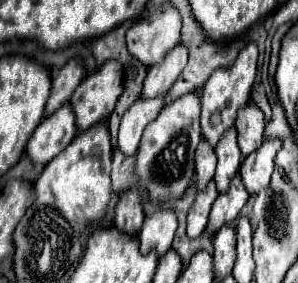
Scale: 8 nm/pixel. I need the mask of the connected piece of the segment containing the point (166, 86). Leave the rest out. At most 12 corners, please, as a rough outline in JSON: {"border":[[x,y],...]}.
{"border":[[176,45],[148,69],[142,97],[166,95],[188,63],[188,47]]}

